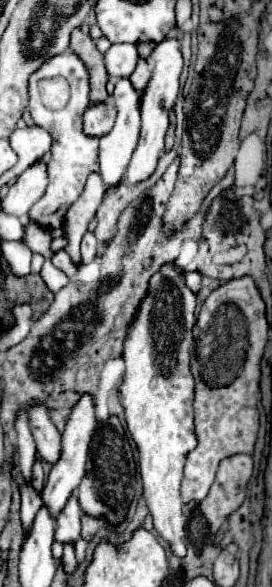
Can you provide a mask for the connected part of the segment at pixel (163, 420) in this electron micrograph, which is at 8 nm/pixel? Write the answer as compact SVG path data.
M166 264L152 276L150 292L142 300L124 342L126 372L118 392L126 414L126 426L138 448L144 498L154 528L180 558L186 556L188 542L188 518L182 512L180 482L186 454L198 444L192 414L194 378L190 374L190 348L194 342L192 328L196 324L194 310L196 296L186 288L184 276L180 276L172 264Z

